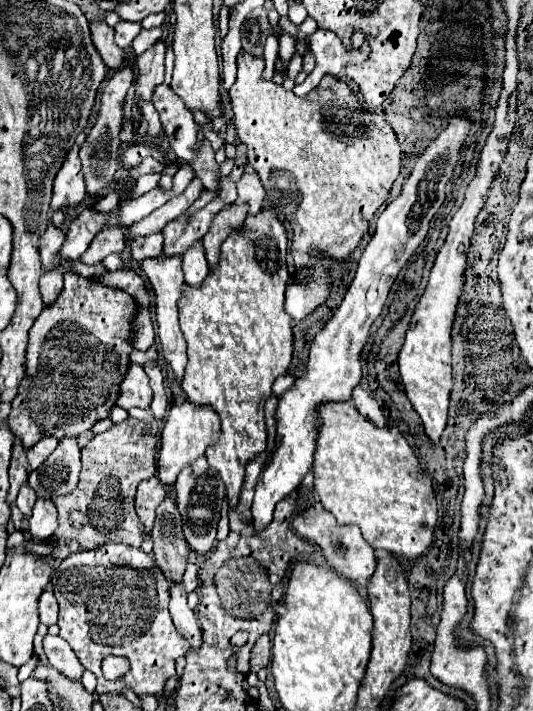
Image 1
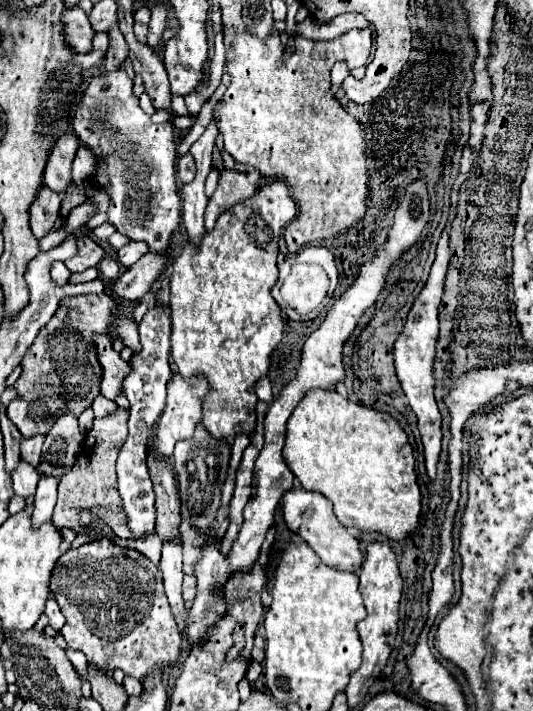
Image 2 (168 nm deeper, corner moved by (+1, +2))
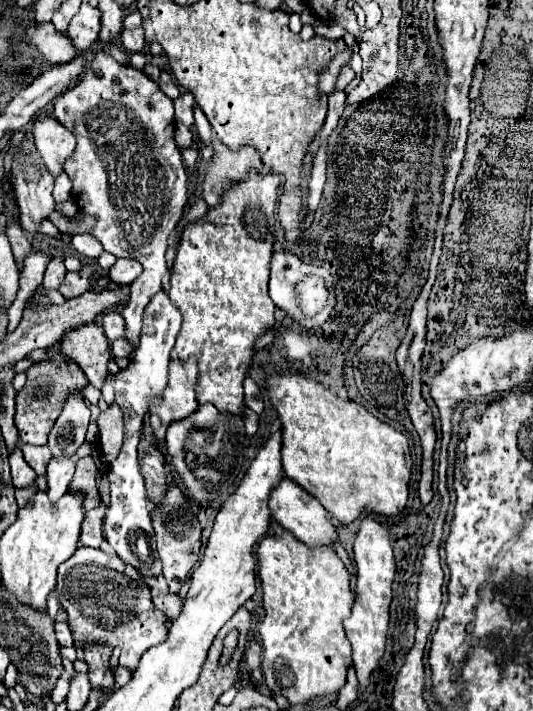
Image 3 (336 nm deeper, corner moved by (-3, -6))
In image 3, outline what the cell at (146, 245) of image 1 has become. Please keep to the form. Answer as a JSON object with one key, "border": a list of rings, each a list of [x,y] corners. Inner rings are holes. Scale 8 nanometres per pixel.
{"border":[[[118,258],[116,264],[108,270],[108,280],[116,286],[128,286],[132,284],[142,272],[142,266],[136,260],[130,258]]]}

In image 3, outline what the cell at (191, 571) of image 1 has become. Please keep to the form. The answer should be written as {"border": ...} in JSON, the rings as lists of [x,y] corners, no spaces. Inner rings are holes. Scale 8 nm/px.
{"border":[[[168,594],[168,596],[154,596],[152,598],[152,604],[154,604],[154,608],[158,608],[158,610],[162,610],[164,612],[164,616],[166,616],[166,620],[172,620],[172,618],[176,618],[176,614],[182,610],[182,606],[184,606],[184,598],[178,598],[176,594]]]}

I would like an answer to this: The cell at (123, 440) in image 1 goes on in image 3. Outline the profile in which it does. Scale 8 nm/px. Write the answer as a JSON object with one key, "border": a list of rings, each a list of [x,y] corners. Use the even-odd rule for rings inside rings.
{"border":[[[112,402],[106,412],[100,412],[96,424],[100,428],[100,446],[102,446],[102,452],[104,452],[106,460],[112,462],[114,456],[118,456],[122,440],[124,440],[122,410],[118,408],[118,404]]]}

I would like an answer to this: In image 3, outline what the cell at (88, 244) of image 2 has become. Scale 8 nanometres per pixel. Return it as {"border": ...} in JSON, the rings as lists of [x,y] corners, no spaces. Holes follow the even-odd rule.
{"border":[[[82,266],[80,272],[68,272],[64,282],[60,284],[60,294],[70,300],[84,294],[92,284],[92,266]]]}

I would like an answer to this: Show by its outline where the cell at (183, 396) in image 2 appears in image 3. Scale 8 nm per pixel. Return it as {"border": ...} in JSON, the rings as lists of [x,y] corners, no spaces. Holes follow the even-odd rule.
{"border":[[[190,356],[188,360],[170,360],[168,384],[162,392],[162,402],[150,408],[150,426],[160,442],[164,440],[166,428],[172,420],[190,416],[190,412],[198,408],[194,392],[196,376],[198,366],[194,356]]]}

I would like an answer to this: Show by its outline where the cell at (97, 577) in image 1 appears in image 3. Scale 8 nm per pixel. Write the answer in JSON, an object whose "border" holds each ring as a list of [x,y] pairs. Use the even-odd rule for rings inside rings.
{"border":[[[80,546],[72,558],[58,566],[58,600],[68,614],[76,646],[82,642],[106,642],[120,648],[120,666],[134,670],[146,648],[166,640],[166,616],[152,606],[148,584],[138,570],[126,566],[116,554]]]}

